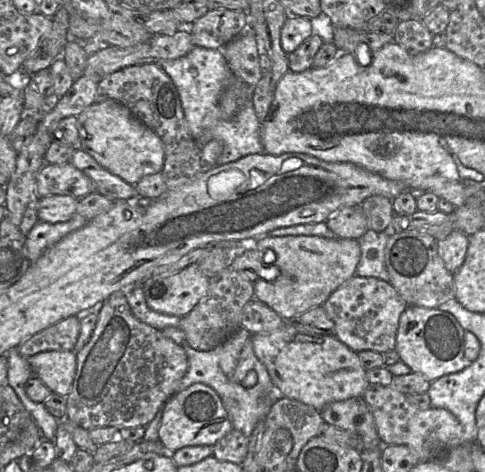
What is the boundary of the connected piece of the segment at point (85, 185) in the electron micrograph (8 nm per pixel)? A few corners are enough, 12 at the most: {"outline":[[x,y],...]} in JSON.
{"outline":[[70,162],[45,163],[38,172],[39,198],[80,199],[96,192]]}

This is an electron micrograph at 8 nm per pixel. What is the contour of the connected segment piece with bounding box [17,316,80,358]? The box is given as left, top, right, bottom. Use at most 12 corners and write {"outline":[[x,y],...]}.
{"outline":[[69,316],[25,339],[27,358],[73,351],[80,320]]}

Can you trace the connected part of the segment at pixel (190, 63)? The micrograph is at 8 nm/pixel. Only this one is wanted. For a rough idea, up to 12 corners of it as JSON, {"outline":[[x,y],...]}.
{"outline":[[194,47],[156,61],[179,94],[200,147],[217,166],[264,153],[251,98],[233,119],[218,101],[229,81],[221,50]]}

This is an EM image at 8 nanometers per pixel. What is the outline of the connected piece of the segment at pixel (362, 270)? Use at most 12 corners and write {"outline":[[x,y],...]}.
{"outline":[[368,230],[358,239],[355,274],[390,283],[385,248],[390,233]]}

